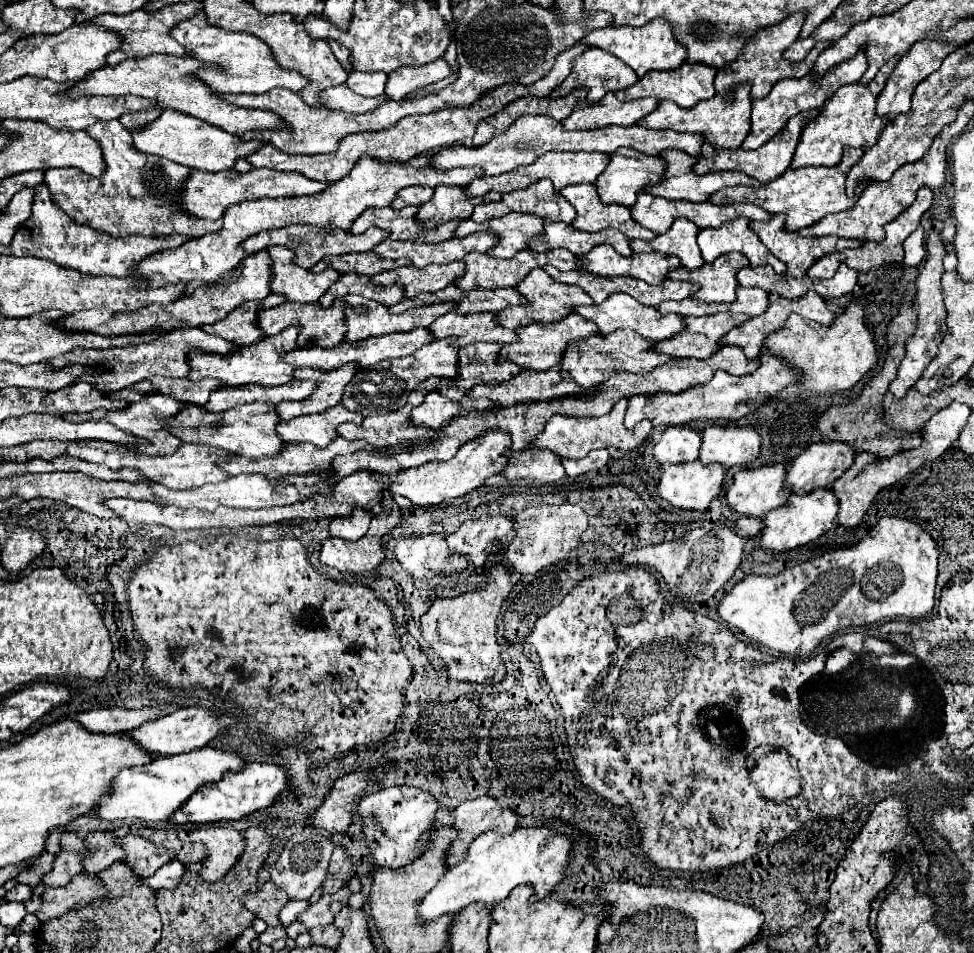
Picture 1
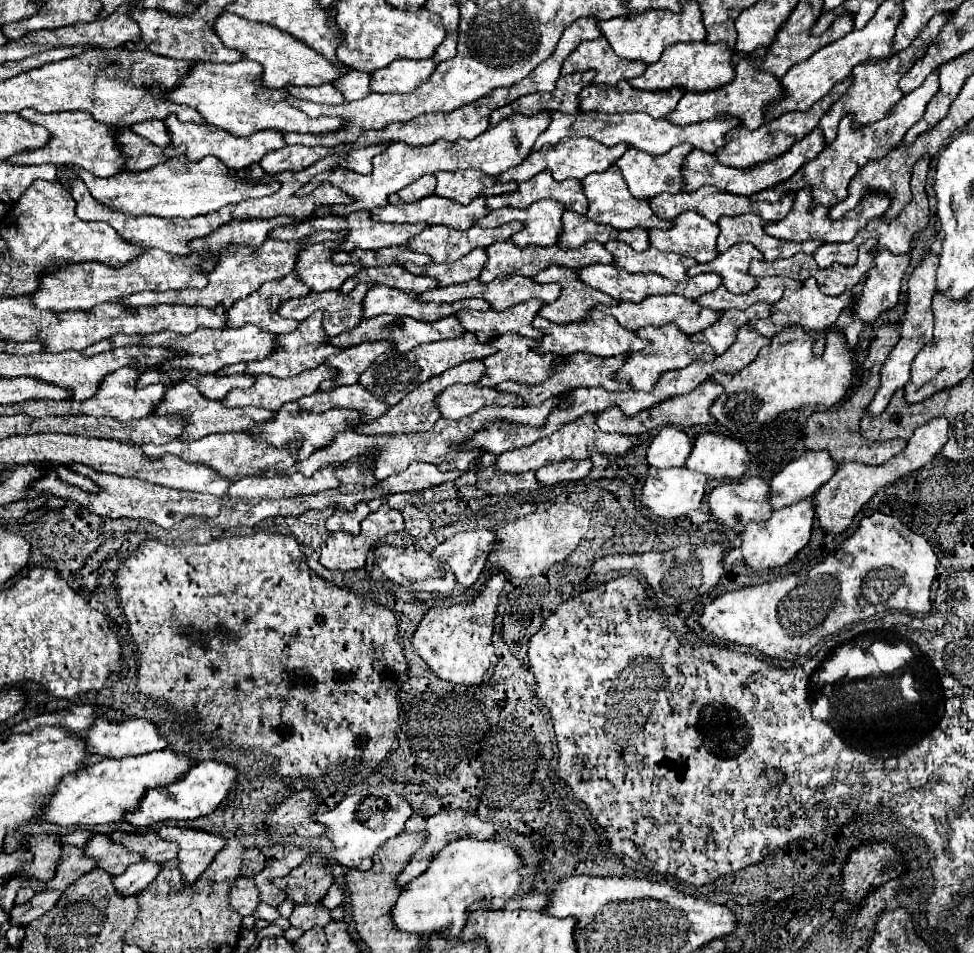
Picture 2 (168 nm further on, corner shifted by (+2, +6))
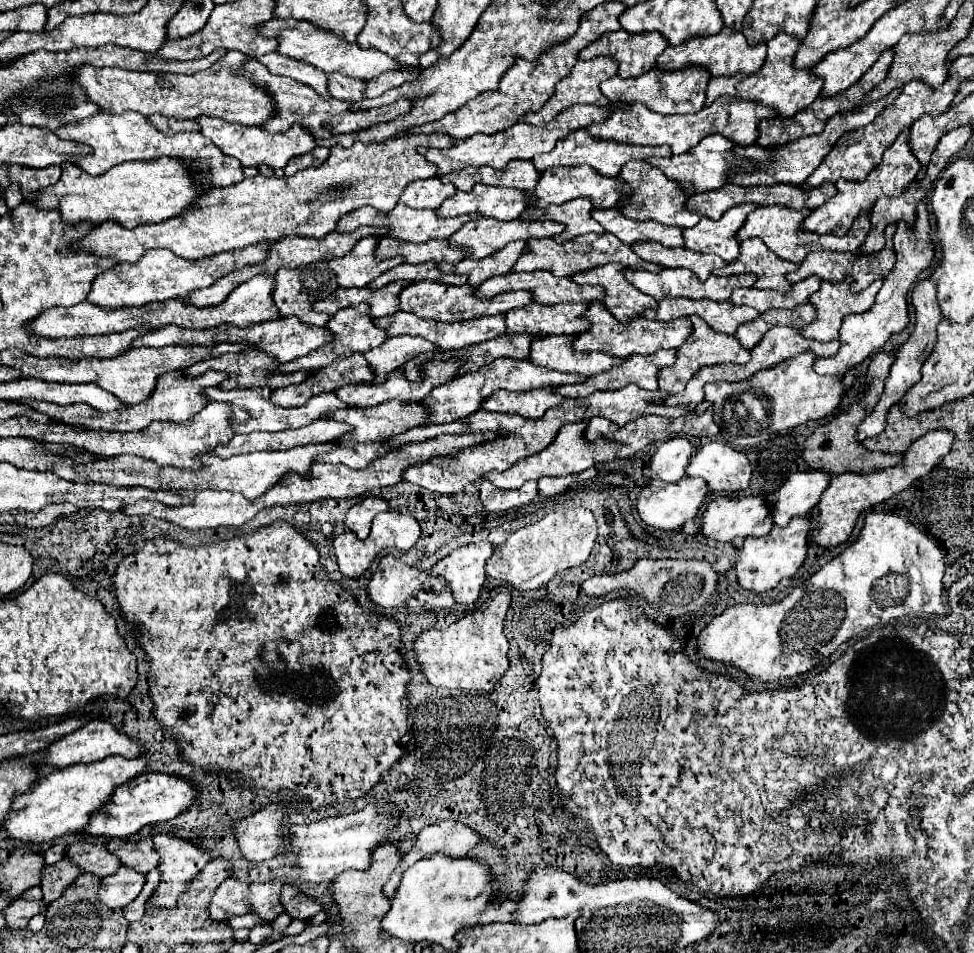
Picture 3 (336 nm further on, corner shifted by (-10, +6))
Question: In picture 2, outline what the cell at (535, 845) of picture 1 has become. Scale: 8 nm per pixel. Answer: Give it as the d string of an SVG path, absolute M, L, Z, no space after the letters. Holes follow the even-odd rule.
M459 838L457 842L451 842L445 846L437 858L429 864L429 868L407 884L407 890L401 894L397 904L393 906L393 922L397 928L405 932L441 932L445 936L459 936L463 930L467 918L469 918L469 906L477 902L489 902L493 898L513 898L517 890L523 884L523 856L517 852L517 848L509 840L473 840L473 838Z

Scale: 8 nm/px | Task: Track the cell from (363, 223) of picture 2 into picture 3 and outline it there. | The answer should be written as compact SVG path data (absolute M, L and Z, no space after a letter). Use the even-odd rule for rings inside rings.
M407 208L405 218L409 224L405 230L391 230L393 238L405 238L405 242L427 242L433 238L451 238L453 232L457 232L465 222L477 218L479 214L467 214L457 218L439 218L437 210L425 208L425 210L413 210Z

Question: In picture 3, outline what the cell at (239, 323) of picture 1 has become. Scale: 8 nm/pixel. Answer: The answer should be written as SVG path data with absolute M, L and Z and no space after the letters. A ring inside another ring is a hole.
M311 262L305 268L281 268L277 272L273 300L275 300L281 316L293 316L293 314L297 314L299 318L303 318L303 322L309 322L311 326L325 326L333 316L331 314L319 314L319 312L315 312L313 304L317 300L325 300L337 288L339 288L337 276L333 274L333 270L329 270L327 262ZM309 296L311 296L311 304L309 304Z

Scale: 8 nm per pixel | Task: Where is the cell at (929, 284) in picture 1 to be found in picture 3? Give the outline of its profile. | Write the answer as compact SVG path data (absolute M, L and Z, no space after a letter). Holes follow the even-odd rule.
M923 280L923 282L919 282L917 286L915 286L915 290L913 290L913 294L911 294L911 304L913 304L913 308L915 308L915 330L913 330L913 334L911 334L911 338L897 350L897 354L895 354L895 362L893 362L893 366L891 366L891 372L889 372L889 376L887 376L887 380L885 380L885 390L883 390L883 394L881 394L881 400L879 400L879 404L875 406L875 410L869 414L869 418L865 418L863 422L861 422L861 426L857 428L857 442L863 442L865 438L873 438L873 436L877 436L877 434L881 434L883 432L883 428L885 428L885 418L887 418L887 412L889 412L889 408L893 406L893 404L897 404L901 398L903 398L903 394L913 386L913 384L917 384L919 382L919 378L921 378L921 366L923 366L923 362L929 358L929 354L931 354L931 350L935 348L935 340L937 340L937 324L941 322L941 310L937 310L937 290L935 290L935 282L933 280Z

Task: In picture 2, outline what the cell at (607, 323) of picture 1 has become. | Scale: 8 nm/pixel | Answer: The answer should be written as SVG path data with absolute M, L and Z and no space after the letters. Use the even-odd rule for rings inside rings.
M667 294L667 296L649 296L645 298L643 302L619 302L617 306L605 306L605 304L597 304L597 310L601 312L607 312L611 316L617 318L617 322L627 328L627 330L637 330L637 328L643 328L643 326L667 326L667 324L675 324L683 334L695 334L695 332L701 332L705 330L707 326L711 326L717 316L721 312L715 312L715 310L709 310L709 308L701 308L697 306L693 300L687 300L683 296L675 296L675 294Z

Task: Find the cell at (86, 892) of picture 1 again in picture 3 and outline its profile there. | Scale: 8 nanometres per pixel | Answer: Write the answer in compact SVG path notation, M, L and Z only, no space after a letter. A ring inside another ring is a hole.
M17 898L15 902L11 902L11 904L3 910L5 920L7 920L7 928L9 928L9 930L27 928L29 918L33 918L35 914L39 914L43 906L45 906L45 902L25 902L25 900Z

